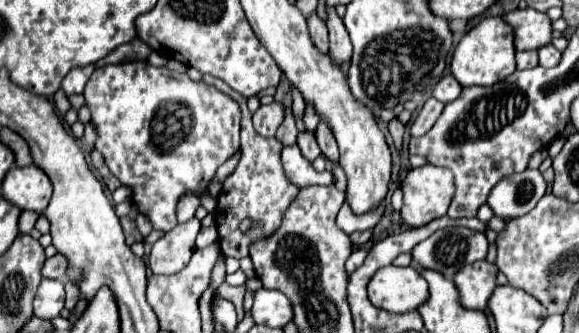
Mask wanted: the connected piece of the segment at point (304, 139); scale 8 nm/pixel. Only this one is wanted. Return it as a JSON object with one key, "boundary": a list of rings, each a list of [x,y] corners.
{"boundary":[[[300,133],[300,135],[298,135],[298,147],[300,147],[302,155],[304,155],[310,163],[320,155],[314,133]]]}

